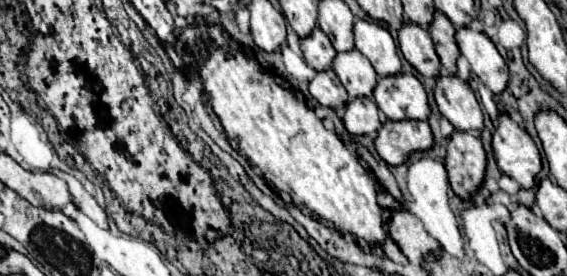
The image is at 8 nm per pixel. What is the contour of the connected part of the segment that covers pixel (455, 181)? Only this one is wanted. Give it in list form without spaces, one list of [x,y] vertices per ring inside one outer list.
[[[455,130],[453,136],[447,138],[445,150],[447,150],[445,168],[449,184],[459,198],[469,200],[483,180],[487,164],[485,150],[477,136],[461,130]]]

